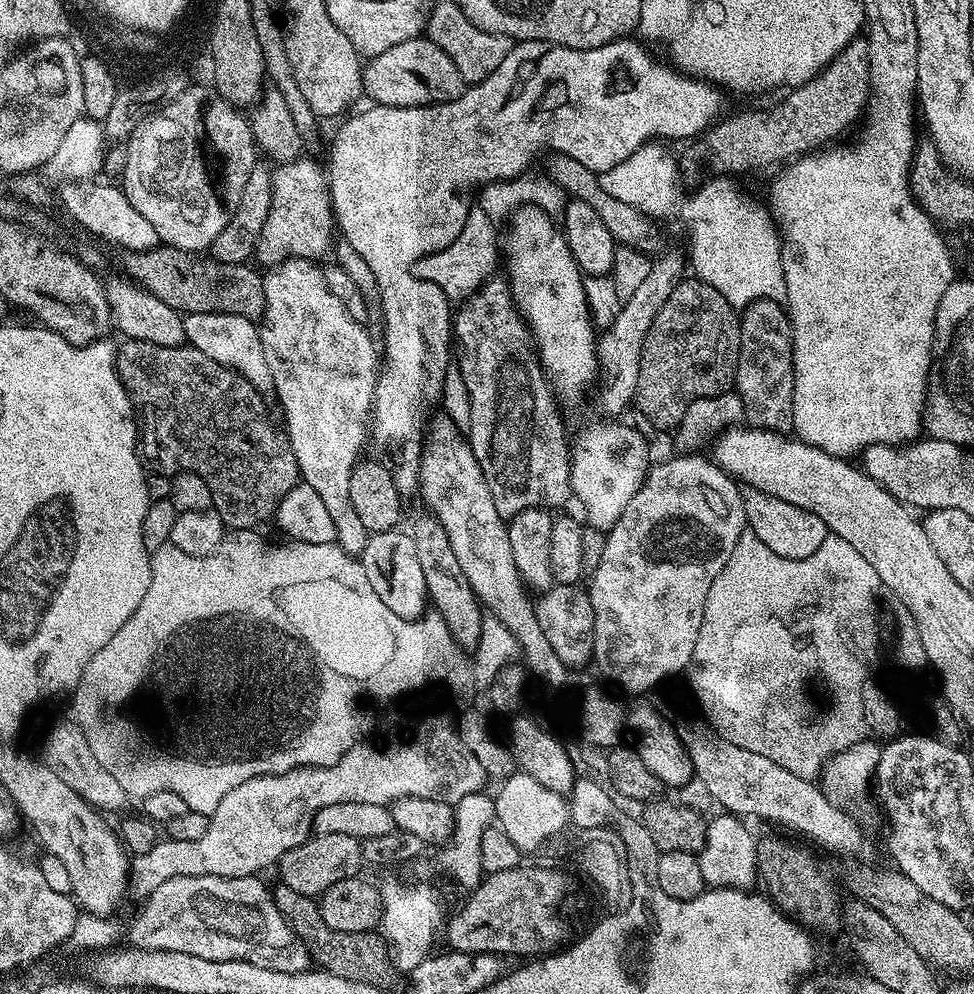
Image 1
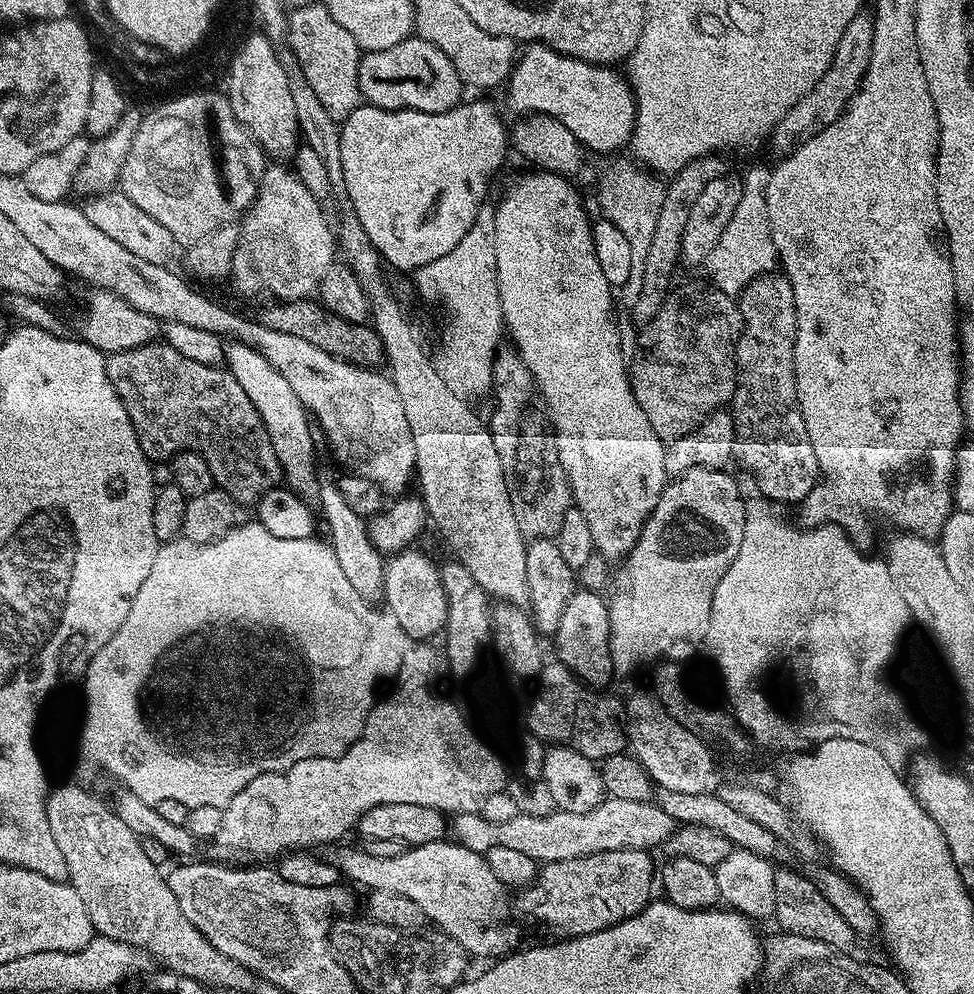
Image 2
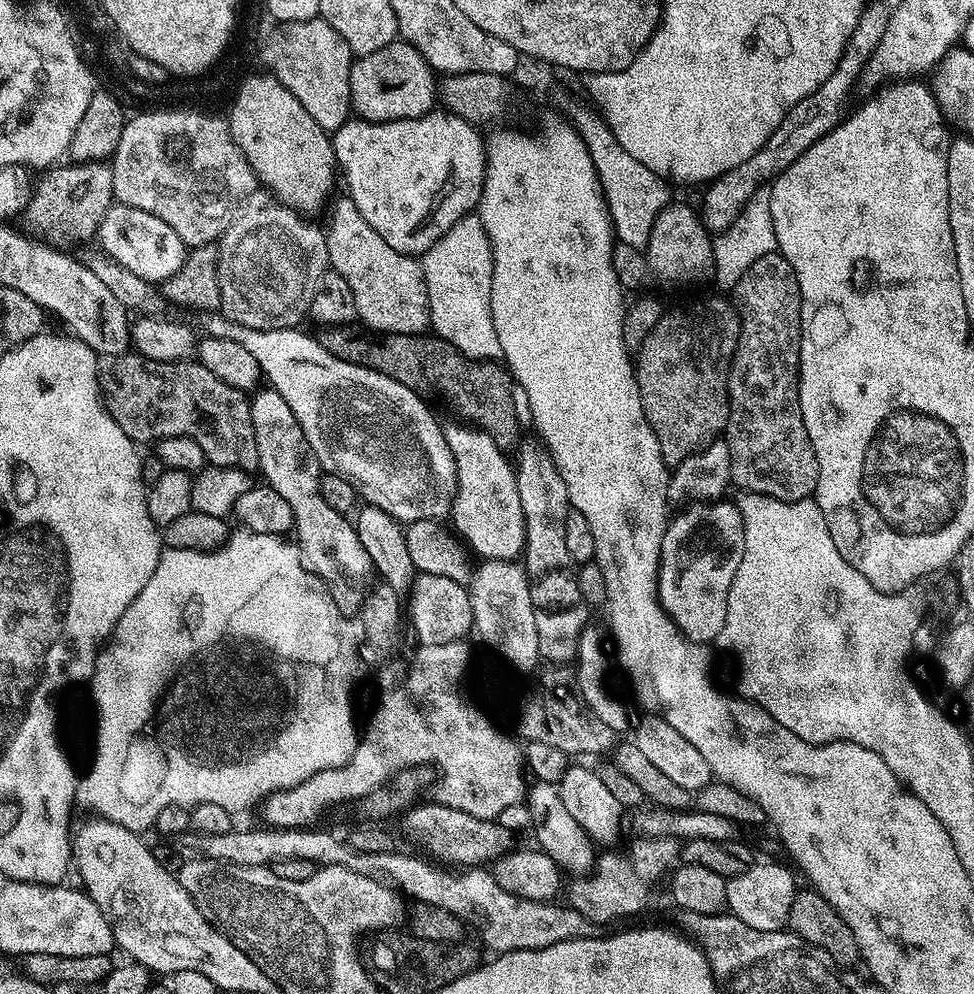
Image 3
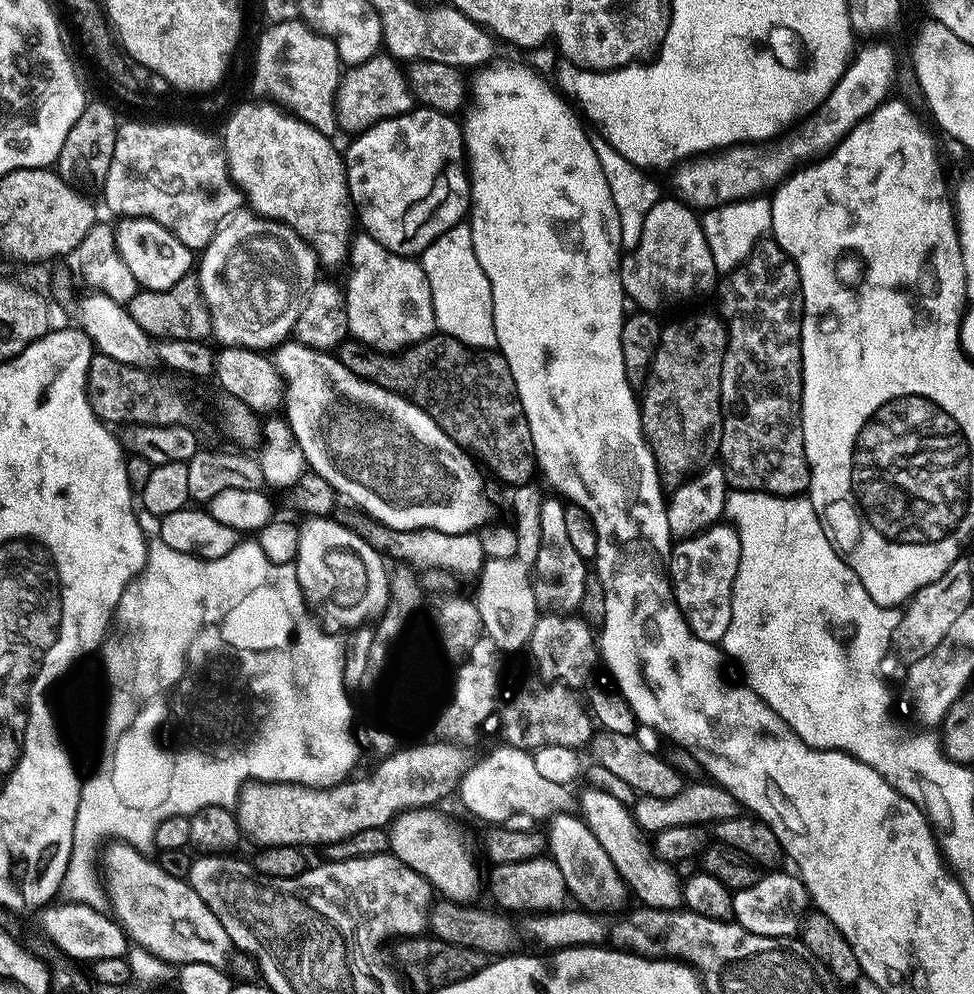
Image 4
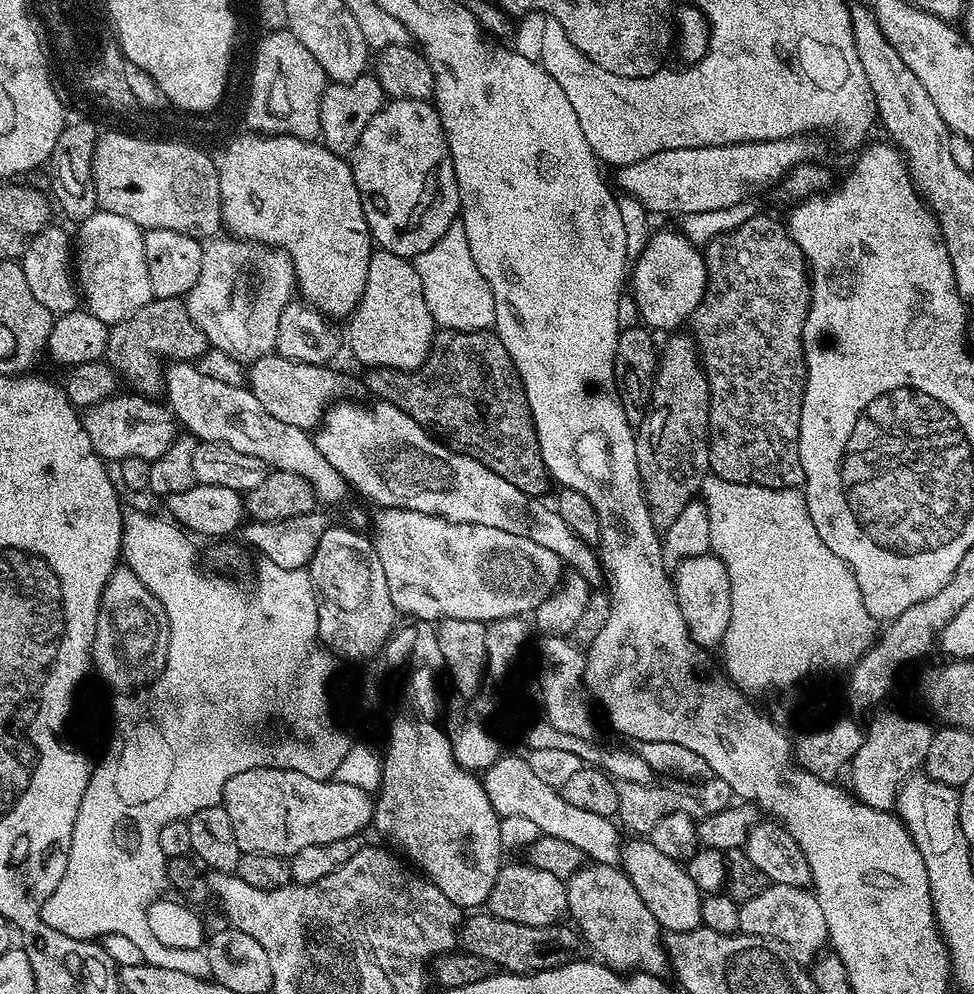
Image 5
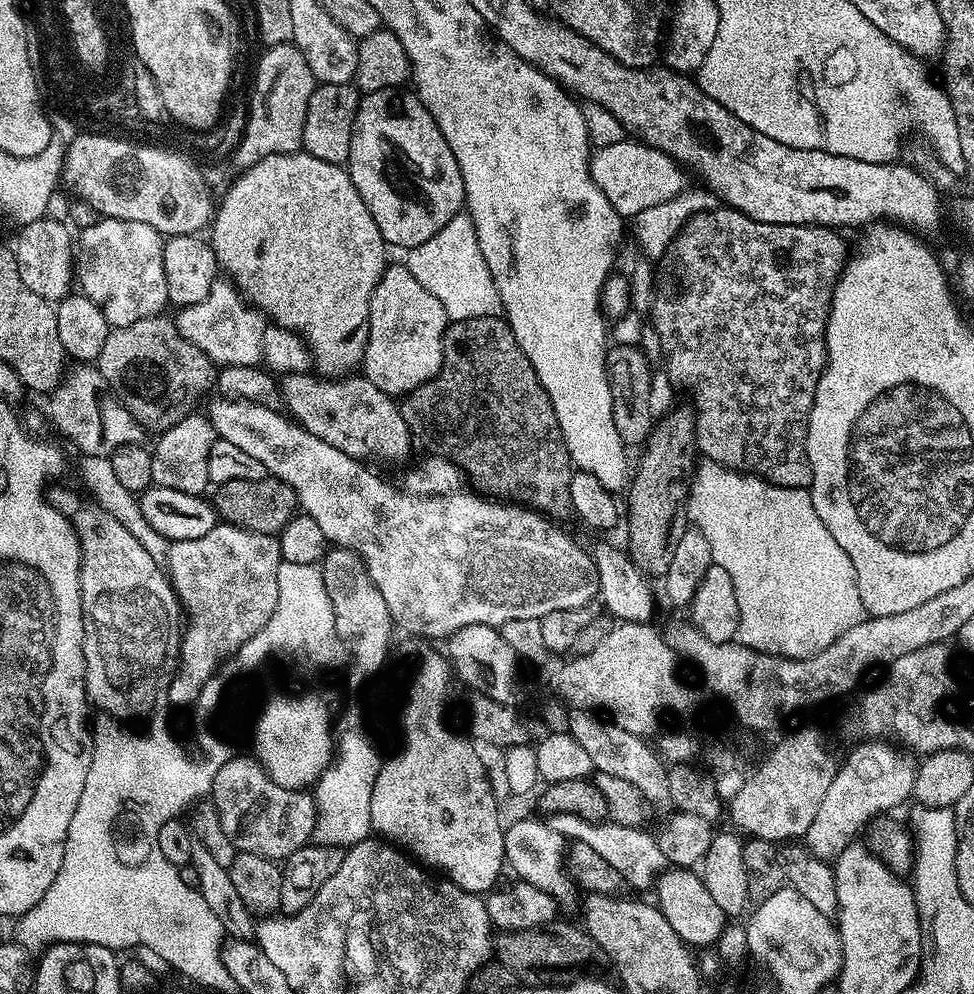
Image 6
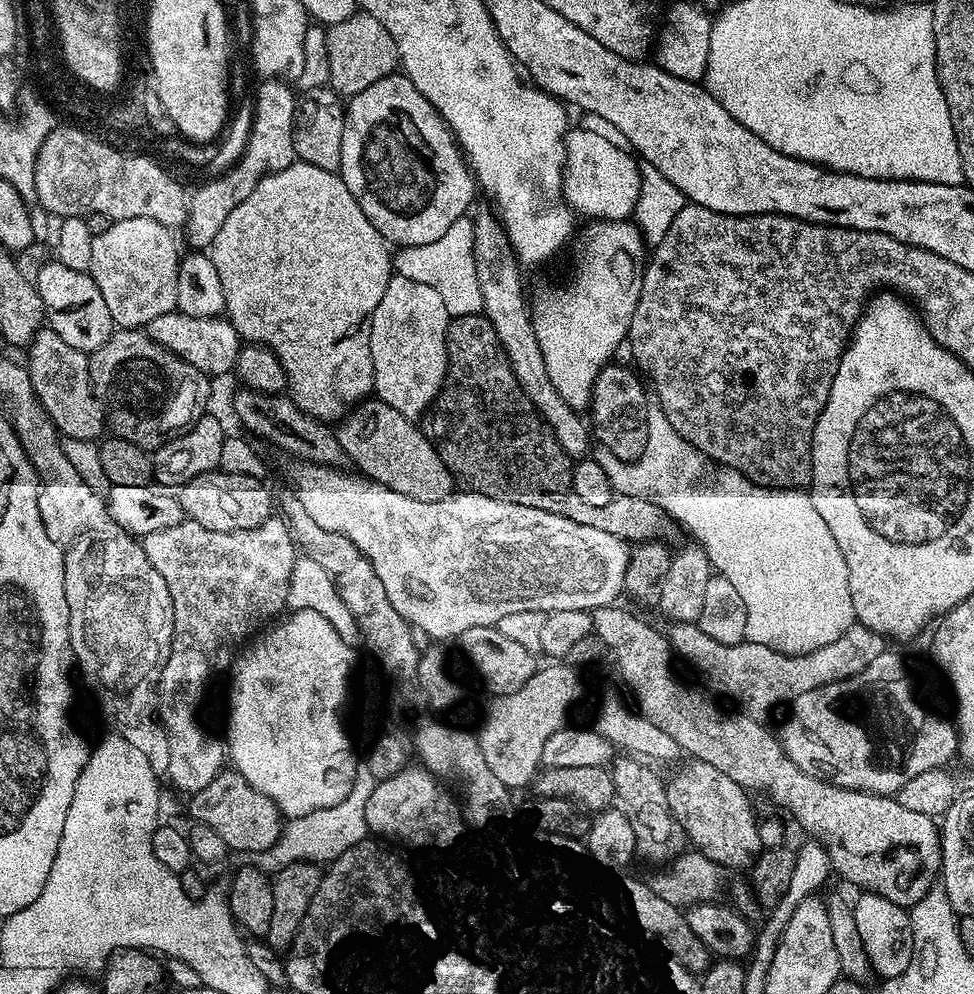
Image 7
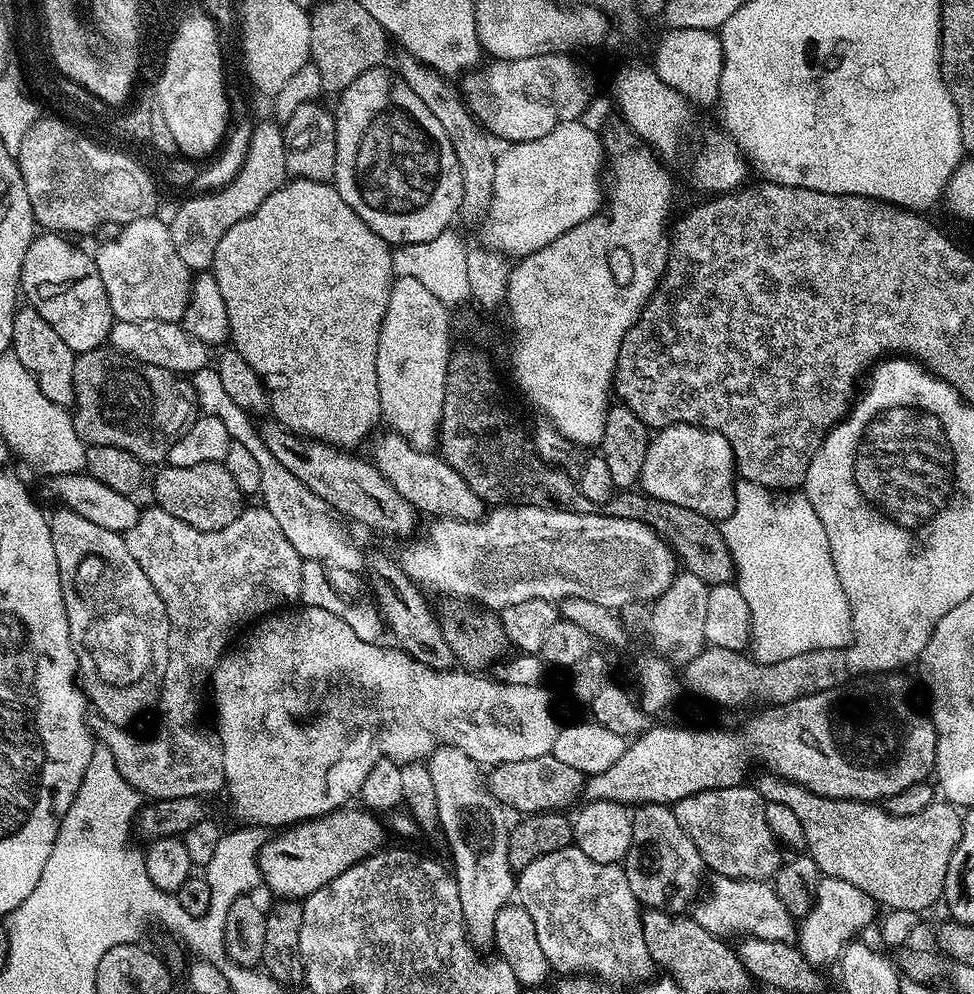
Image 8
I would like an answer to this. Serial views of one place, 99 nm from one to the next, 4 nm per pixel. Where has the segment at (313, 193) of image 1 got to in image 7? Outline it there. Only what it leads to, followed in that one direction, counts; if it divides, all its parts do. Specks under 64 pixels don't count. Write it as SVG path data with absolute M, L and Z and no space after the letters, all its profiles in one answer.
M178 311L162 314L146 325L148 337L158 342L166 350L178 354L190 366L198 366L210 378L231 373L236 366L236 359L242 347L240 335L226 318L211 316L210 318L190 318Z

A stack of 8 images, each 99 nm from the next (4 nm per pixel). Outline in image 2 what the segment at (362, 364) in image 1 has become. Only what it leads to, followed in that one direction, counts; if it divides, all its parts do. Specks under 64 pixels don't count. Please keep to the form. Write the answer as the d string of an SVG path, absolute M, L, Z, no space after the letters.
M321 483L318 488L320 496L320 514L324 523L328 524L328 537L330 547L338 558L338 566L341 567L345 577L349 579L350 586L362 594L365 598L381 595L384 588L384 566L383 555L374 547L367 527L367 521L355 514L350 506L346 505L346 500L342 498L339 487L335 484Z

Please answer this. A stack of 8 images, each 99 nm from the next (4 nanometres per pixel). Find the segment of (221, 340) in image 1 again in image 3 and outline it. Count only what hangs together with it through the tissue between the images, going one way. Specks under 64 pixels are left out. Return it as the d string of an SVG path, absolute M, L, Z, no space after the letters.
M264 386L251 397L250 403L254 442L258 442L258 472L268 479L265 480L267 487L278 490L278 494L282 494L282 498L286 498L286 502L290 502L290 508L294 510L294 540L300 549L302 566L310 575L316 576L326 585L333 602L341 611L345 614L359 613L374 584L374 569L369 554L359 542L353 521L345 513L334 510L334 506L330 506L321 498L321 466L306 442L306 434L302 434L302 426L298 426L298 418L294 418L294 410L286 406L286 398L282 398L282 394L278 394L271 386Z

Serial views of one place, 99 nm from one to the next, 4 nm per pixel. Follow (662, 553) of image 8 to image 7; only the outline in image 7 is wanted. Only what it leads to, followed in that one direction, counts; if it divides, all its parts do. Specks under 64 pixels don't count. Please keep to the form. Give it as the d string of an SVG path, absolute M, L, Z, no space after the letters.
M296 462L291 465L288 476L292 479L291 491L302 502L306 514L314 518L323 530L340 532L346 536L372 563L374 572L378 574L390 603L398 614L410 624L417 633L425 632L432 640L455 641L466 630L474 626L491 628L499 622L505 614L515 614L521 610L538 610L539 612L557 612L558 610L582 610L587 612L593 608L601 608L607 604L616 604L621 592L625 591L624 575L628 569L630 555L629 541L614 538L614 534L605 534L602 530L594 530L594 526L581 526L579 522L570 522L570 518L562 518L558 514L546 514L546 510L534 510L534 506L514 506L514 502L498 502L494 498L479 496L473 492L457 491L438 502L420 502L404 494L380 485L374 480L361 474L340 472L339 467L326 464L310 464Z

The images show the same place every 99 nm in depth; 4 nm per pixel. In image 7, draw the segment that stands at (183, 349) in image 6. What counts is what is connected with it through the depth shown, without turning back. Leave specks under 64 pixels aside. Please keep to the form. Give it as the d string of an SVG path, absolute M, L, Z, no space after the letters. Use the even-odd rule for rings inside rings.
M126 328L123 330L113 331L112 337L109 338L101 348L95 349L88 357L88 369L90 370L90 382L104 386L108 382L108 378L114 372L114 366L118 360L124 358L144 358L150 356L154 358L160 366L166 366L168 372L168 382L170 382L170 404L168 410L164 412L164 416L156 422L148 422L142 426L134 426L132 430L132 416L128 416L126 412L122 412L122 416L118 416L120 420L114 422L106 422L106 428L111 435L122 438L126 442L134 442L134 446L144 448L150 454L155 452L157 448L163 446L165 442L171 440L173 436L184 431L188 425L205 415L209 411L208 399L212 396L213 381L202 370L198 370L198 366L190 366L190 362L186 362L178 354L174 354L170 350L166 350L158 342L154 342L148 337L147 331L137 330L134 328ZM172 406L182 406L182 412L176 414L172 410Z

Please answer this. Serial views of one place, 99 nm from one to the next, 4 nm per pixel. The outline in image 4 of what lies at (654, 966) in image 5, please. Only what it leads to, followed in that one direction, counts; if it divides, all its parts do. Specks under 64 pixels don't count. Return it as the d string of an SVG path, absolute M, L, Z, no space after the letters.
M560 813L551 817L548 826L546 846L551 859L562 871L571 899L583 911L597 914L623 909L628 899L627 885L583 817L575 813Z

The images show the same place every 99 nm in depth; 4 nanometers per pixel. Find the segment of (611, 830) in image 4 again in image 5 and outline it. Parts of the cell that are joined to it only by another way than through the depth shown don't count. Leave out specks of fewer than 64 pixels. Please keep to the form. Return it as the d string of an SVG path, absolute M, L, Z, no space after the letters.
M632 838L629 844L627 841L620 849L620 864L625 875L634 884L634 889L638 890L638 897L642 898L665 933L701 927L702 893L687 874L683 863L666 857L648 838Z

